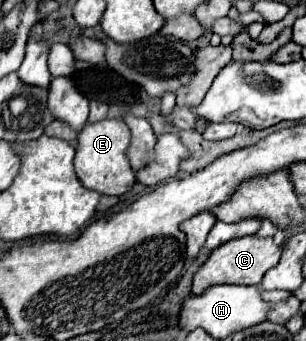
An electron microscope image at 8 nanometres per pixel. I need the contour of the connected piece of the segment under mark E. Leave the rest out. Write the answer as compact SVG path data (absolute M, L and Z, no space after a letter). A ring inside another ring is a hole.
M105 119L99 123L87 123L77 137L75 149L75 171L79 181L101 195L123 195L135 183L135 173L127 159L129 147L129 127L121 119Z

